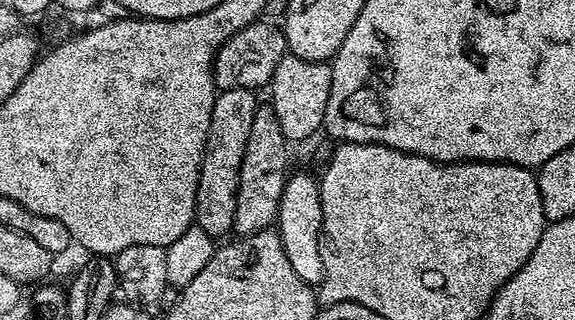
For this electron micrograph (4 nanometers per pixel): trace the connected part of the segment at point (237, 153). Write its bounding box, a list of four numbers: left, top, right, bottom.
[195,88,258,239]

